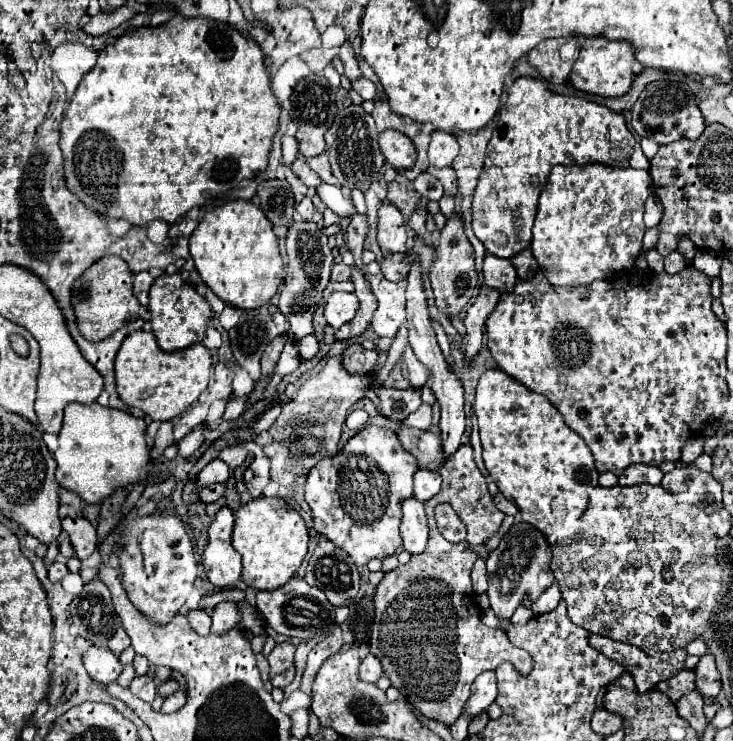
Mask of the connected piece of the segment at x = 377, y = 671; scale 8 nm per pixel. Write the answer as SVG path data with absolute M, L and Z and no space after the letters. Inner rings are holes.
M368 653L360 665L360 679L368 681L368 683L376 683L380 679L380 675L382 675L380 661L372 653Z

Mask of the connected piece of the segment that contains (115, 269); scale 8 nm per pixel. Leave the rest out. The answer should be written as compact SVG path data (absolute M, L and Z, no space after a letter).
M108 255L108 257L98 259L92 267L88 267L84 271L84 275L80 275L74 281L72 309L74 309L76 325L78 325L80 333L84 335L84 339L102 341L102 339L110 337L114 331L118 331L120 327L124 327L126 323L132 323L138 319L140 303L136 301L136 297L132 293L132 279L134 279L134 275L128 269L126 261L116 255Z

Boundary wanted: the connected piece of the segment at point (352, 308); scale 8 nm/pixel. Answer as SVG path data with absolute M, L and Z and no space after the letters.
M332 293L324 305L324 317L334 329L340 329L344 323L352 321L356 311L358 297L354 293Z

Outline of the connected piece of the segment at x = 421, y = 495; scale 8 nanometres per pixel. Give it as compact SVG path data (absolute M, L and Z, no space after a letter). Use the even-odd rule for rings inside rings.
M420 469L414 475L414 497L420 499L422 503L426 503L440 491L440 485L442 485L442 477L438 471Z

